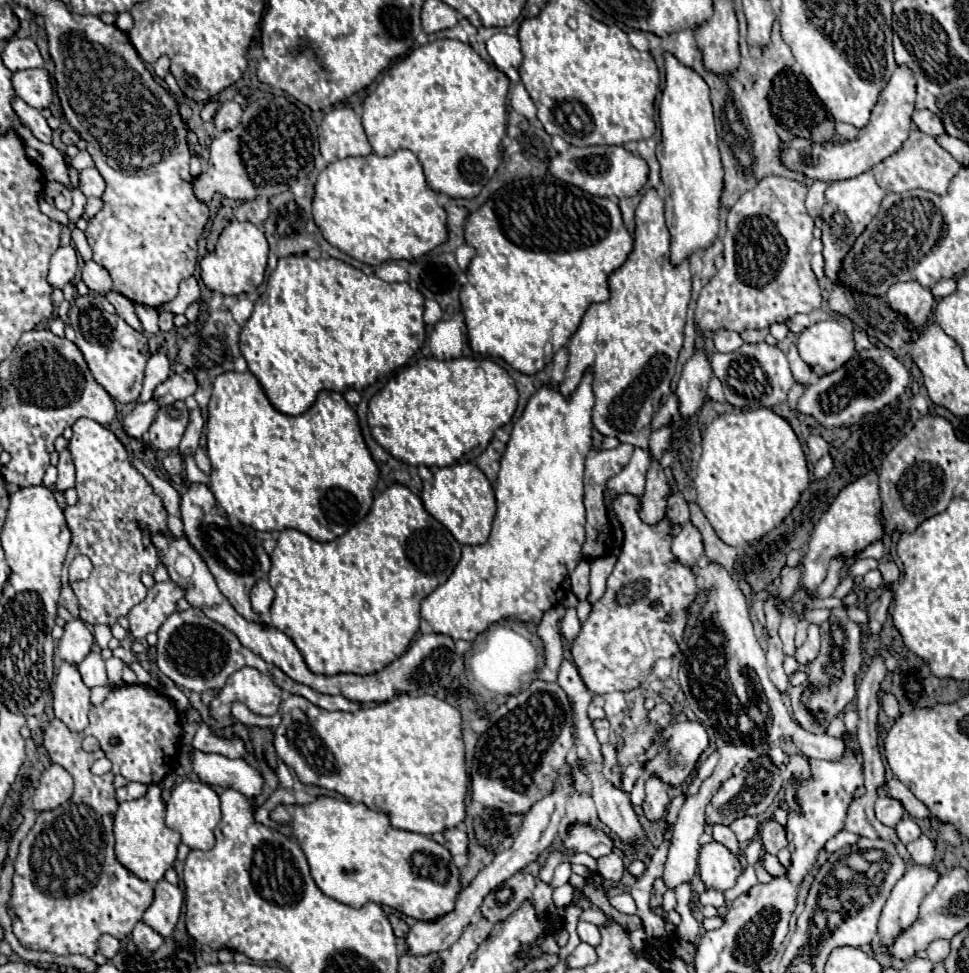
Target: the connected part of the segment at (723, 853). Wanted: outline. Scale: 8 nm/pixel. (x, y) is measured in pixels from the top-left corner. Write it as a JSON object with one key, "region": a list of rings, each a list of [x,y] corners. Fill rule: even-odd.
{"region":[[[718,842],[704,844],[698,858],[700,878],[708,888],[716,888],[720,892],[732,888],[736,884],[736,878],[742,872],[742,866],[736,856],[728,852],[726,846],[720,846]]]}

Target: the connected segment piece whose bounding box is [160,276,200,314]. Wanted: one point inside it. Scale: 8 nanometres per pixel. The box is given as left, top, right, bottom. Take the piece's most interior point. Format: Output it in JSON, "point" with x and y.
{"point":[189,292]}

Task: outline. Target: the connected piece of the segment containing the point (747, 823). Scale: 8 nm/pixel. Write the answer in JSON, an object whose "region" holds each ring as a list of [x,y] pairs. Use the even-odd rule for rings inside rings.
{"region":[[[744,816],[744,818],[738,818],[730,824],[732,832],[736,834],[738,842],[750,842],[752,838],[758,836],[758,820],[752,818],[752,816]]]}

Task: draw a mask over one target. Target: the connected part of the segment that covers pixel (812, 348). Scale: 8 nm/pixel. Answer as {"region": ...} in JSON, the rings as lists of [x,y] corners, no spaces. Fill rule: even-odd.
{"region":[[[824,320],[808,326],[798,336],[798,352],[816,376],[832,374],[832,370],[838,370],[856,354],[852,332],[838,320]]]}

